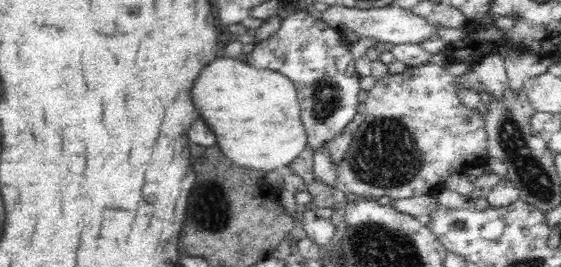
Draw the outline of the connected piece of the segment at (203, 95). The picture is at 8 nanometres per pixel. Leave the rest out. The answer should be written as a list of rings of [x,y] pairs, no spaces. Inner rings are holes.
[[[220,55],[210,65],[206,65],[200,73],[200,77],[194,83],[192,89],[194,105],[198,107],[200,119],[208,123],[208,127],[216,135],[216,145],[222,149],[222,153],[236,165],[262,169],[262,171],[276,171],[278,167],[288,167],[306,147],[308,147],[308,135],[302,121],[302,107],[298,99],[298,91],[294,83],[272,69],[256,69],[248,65],[242,59],[228,59],[226,55]]]

